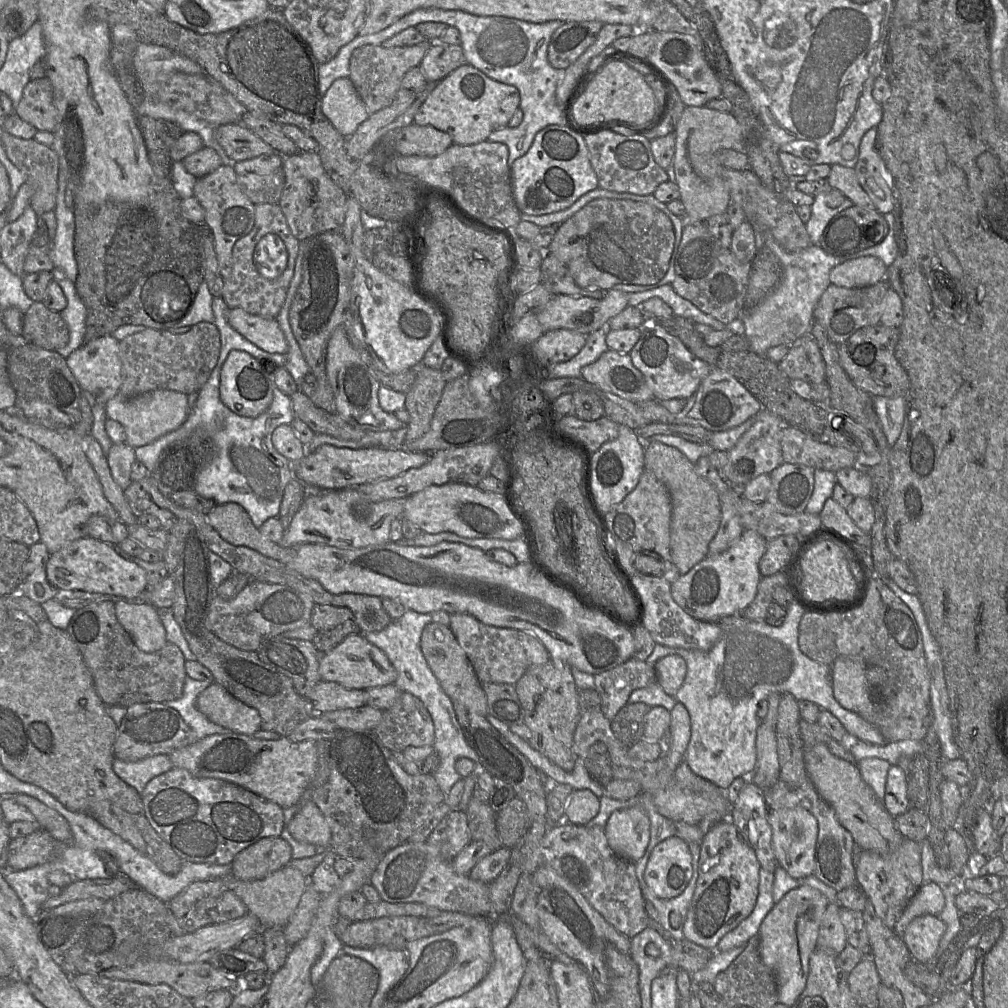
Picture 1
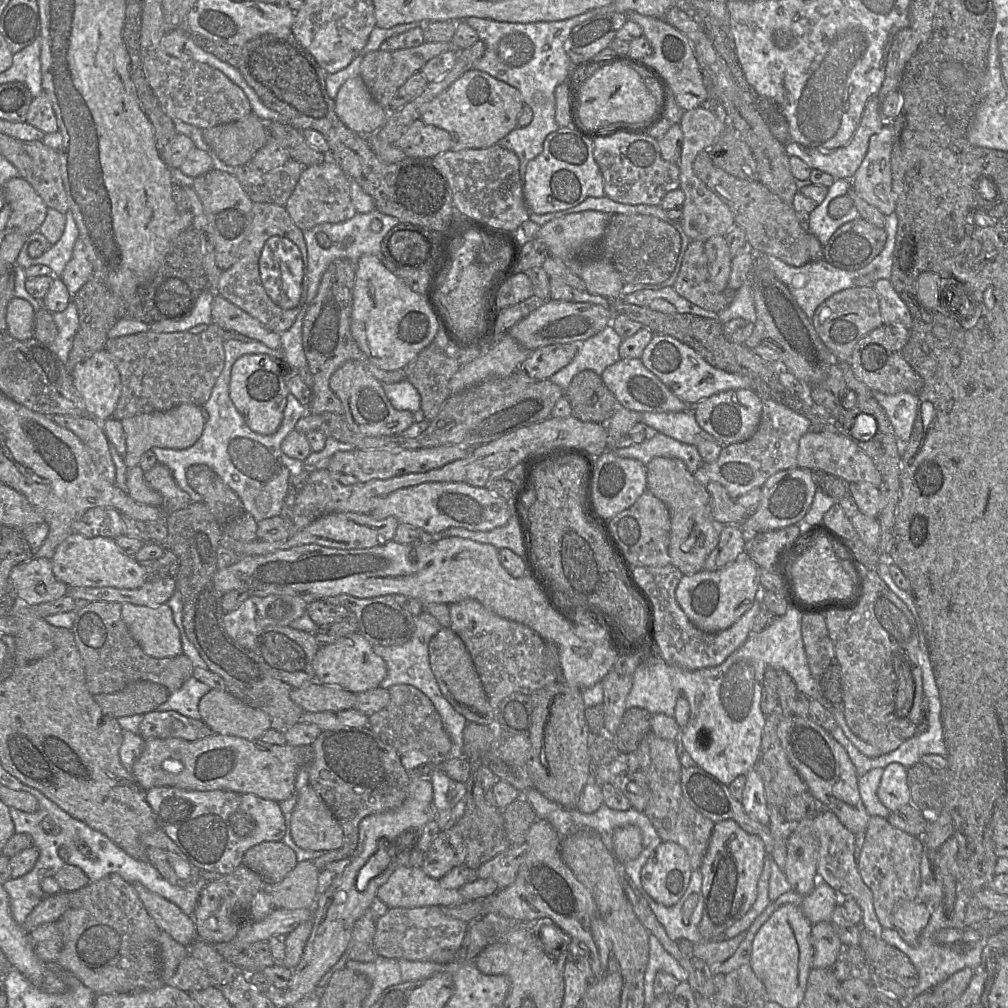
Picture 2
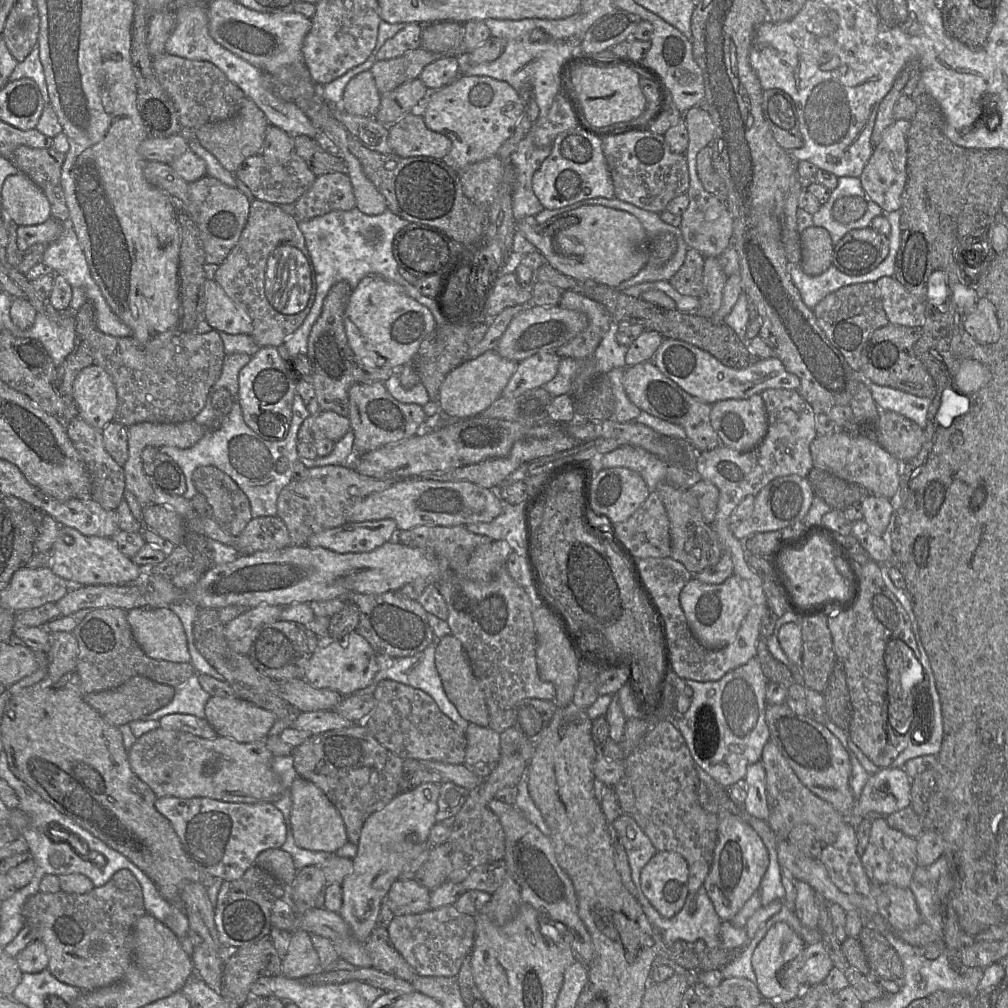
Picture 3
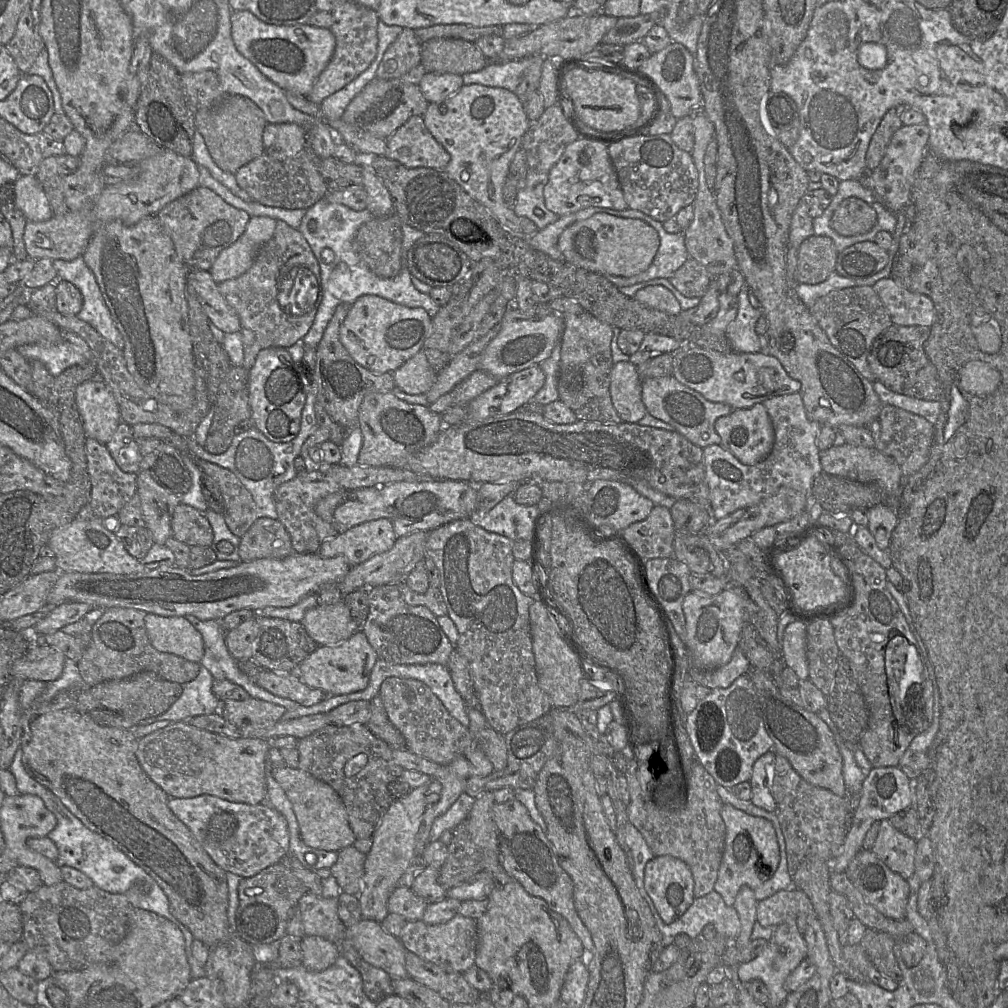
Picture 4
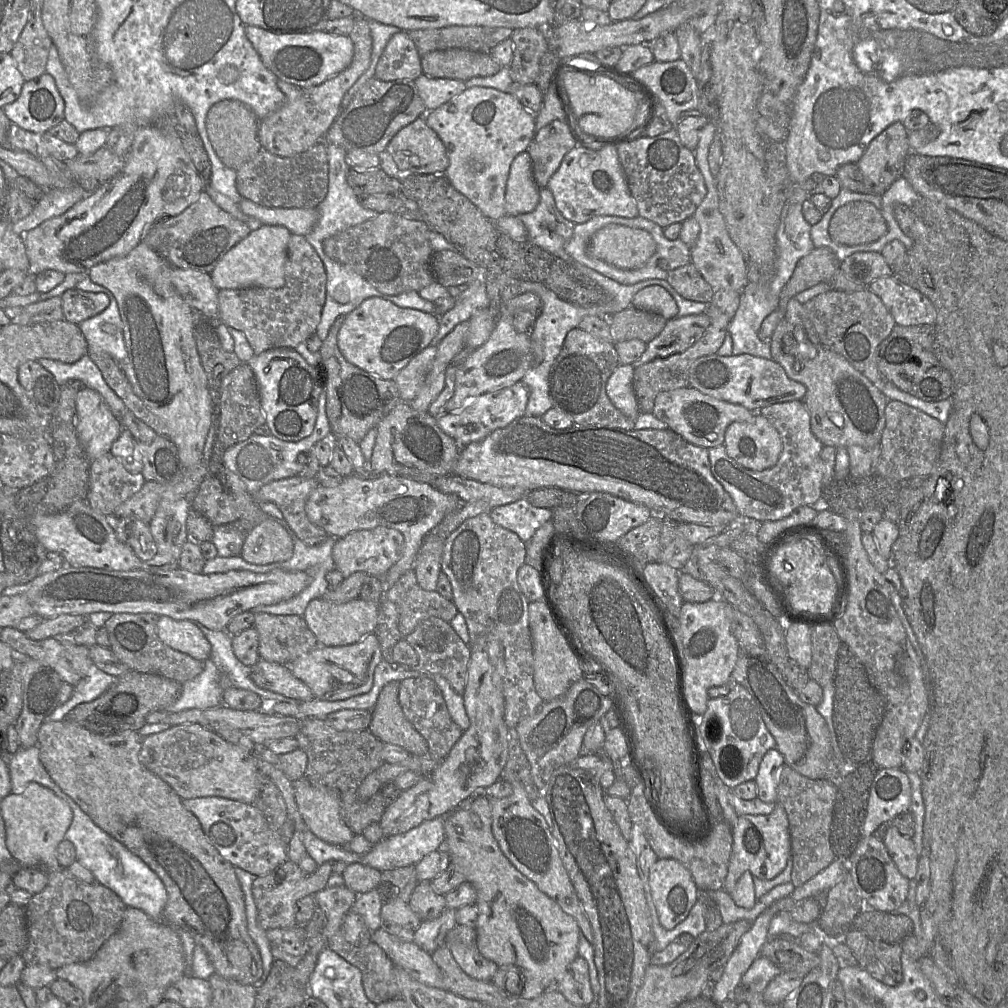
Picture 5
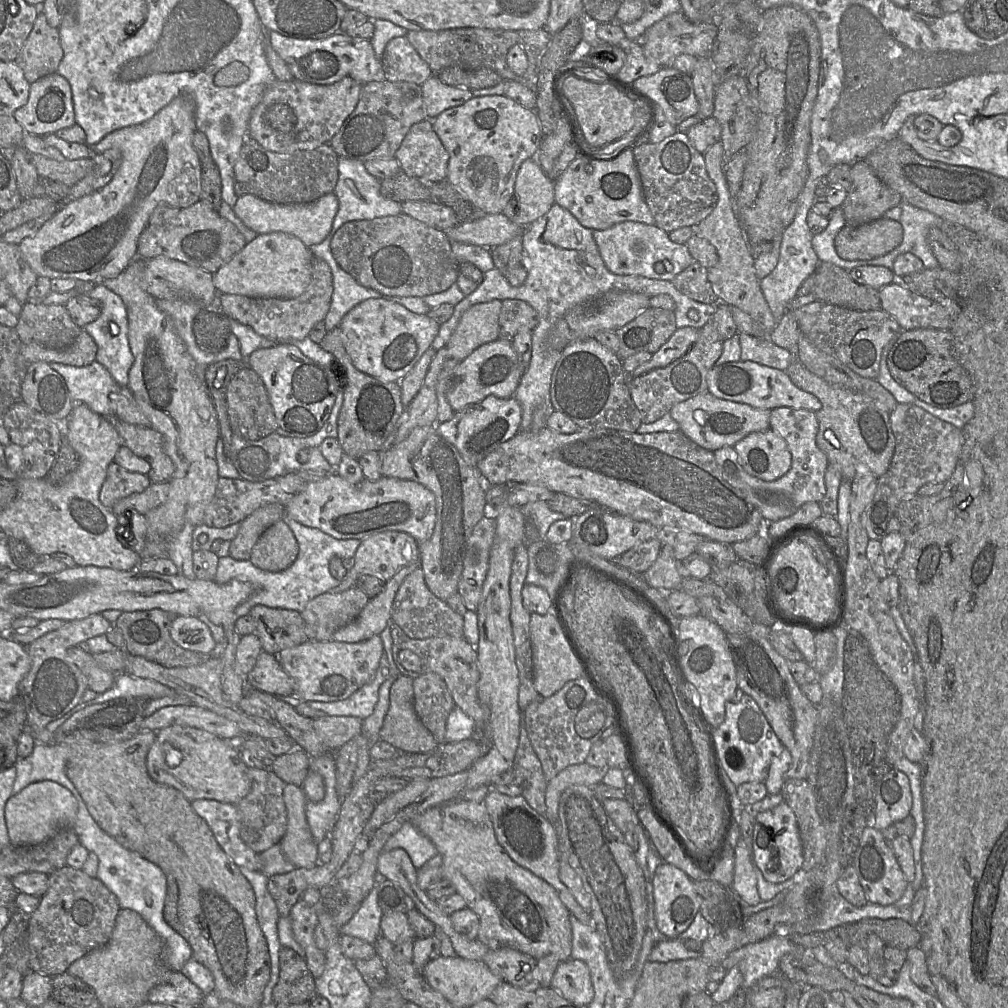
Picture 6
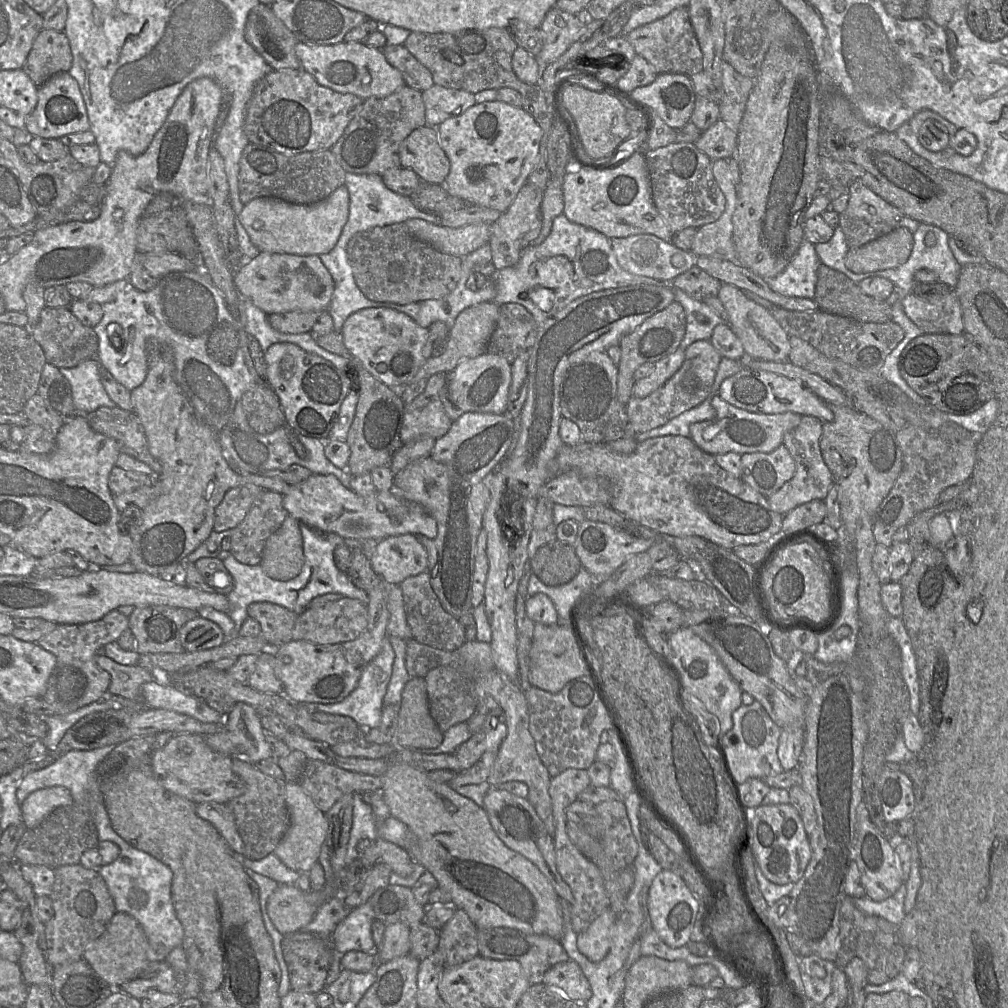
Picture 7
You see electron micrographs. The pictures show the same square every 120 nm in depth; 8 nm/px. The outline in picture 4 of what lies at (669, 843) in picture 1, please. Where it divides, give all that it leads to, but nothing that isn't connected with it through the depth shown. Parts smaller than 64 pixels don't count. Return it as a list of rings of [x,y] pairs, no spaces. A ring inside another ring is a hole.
[[[656,856],[646,864],[644,874],[645,889],[664,923],[674,922],[692,905],[694,879],[681,859]]]

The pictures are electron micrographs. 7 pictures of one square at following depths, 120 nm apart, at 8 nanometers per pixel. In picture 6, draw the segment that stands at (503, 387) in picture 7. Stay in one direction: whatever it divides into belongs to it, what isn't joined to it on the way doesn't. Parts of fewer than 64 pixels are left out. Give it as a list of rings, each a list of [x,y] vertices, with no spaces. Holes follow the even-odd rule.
[[[496,339],[475,349],[459,362],[451,376],[446,398],[454,412],[478,403],[488,396],[498,398],[514,397],[521,379],[520,363],[512,346],[512,341]]]

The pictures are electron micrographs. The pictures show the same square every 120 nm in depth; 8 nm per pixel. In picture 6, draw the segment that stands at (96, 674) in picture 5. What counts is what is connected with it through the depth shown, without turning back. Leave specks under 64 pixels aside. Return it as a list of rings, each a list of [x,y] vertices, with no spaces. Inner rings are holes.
[[[117,673],[115,676],[115,681],[113,686],[107,691],[97,694],[96,697],[91,700],[94,700],[95,704],[100,704],[103,702],[107,702],[125,696],[152,700],[152,699],[162,698],[165,696],[174,697],[176,695],[177,692],[174,689],[164,684],[161,684],[160,682],[129,675],[127,673]]]

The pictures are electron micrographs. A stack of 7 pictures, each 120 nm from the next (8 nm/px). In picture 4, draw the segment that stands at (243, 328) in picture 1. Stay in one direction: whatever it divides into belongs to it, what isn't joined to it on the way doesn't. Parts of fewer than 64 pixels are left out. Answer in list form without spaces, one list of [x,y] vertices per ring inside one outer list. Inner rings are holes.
[[[191,270],[187,273],[188,292],[195,293],[209,320],[224,333],[240,330],[240,321],[227,303],[209,271]]]

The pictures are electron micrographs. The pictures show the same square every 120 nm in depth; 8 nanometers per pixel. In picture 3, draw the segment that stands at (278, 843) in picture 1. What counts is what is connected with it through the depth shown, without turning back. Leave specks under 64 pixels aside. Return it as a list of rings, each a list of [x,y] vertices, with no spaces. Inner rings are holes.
[[[282,848],[266,849],[256,858],[255,864],[271,873],[287,888],[295,879],[298,869],[292,856]]]

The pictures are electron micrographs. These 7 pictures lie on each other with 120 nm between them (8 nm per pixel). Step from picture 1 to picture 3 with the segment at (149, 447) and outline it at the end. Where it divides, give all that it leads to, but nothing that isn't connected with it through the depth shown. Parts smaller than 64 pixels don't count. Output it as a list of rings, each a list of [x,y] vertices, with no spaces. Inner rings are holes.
[[[245,353],[226,355],[221,375],[209,391],[205,407],[194,418],[194,421],[207,428],[206,434],[194,446],[179,449],[162,446],[159,452],[171,457],[181,468],[186,479],[186,492],[183,497],[191,500],[197,494],[192,481],[195,469],[201,466],[214,466],[227,474],[247,496],[251,506],[251,517],[259,518],[277,516],[277,499],[281,490],[292,481],[294,465],[298,462],[298,431],[310,413],[302,398],[296,393],[293,399],[292,420],[287,436],[280,441],[262,439],[245,423],[238,401],[239,372],[251,360]],[[220,389],[226,389],[234,398],[230,413],[221,419],[215,419],[213,396]]]

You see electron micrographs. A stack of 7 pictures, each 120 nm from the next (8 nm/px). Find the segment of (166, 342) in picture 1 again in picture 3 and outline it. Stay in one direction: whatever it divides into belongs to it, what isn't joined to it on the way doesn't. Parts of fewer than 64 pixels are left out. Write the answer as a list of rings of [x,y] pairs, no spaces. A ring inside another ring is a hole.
[[[98,329],[91,333],[94,363],[102,367],[112,378],[116,388],[118,405],[114,421],[129,427],[141,422],[181,423],[194,418],[205,407],[210,389],[219,379],[226,353],[218,331],[208,333],[181,332],[159,351],[150,352],[133,336],[115,337]]]

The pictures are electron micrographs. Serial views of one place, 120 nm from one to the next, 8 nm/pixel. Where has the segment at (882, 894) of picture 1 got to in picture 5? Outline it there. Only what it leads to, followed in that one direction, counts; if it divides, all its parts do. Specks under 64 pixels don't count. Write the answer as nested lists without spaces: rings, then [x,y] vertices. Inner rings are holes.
[[[890,826],[882,841],[899,872],[908,880],[914,879],[918,855],[912,838],[902,835],[896,827]]]

